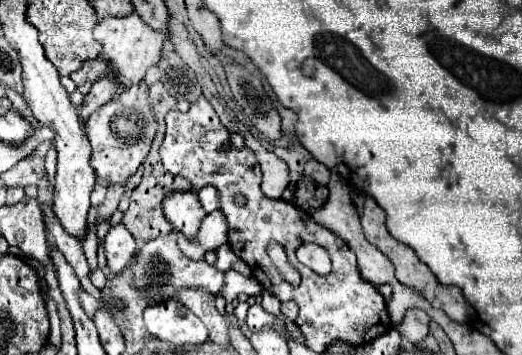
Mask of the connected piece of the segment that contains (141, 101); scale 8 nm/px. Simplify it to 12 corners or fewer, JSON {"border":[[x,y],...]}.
{"border":[[146,82],[82,122],[102,184],[126,182],[158,122]]}

